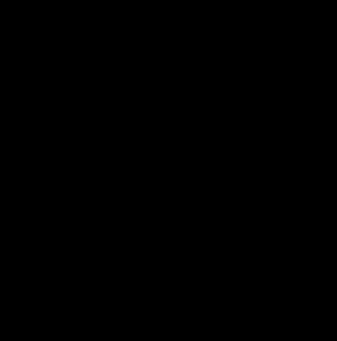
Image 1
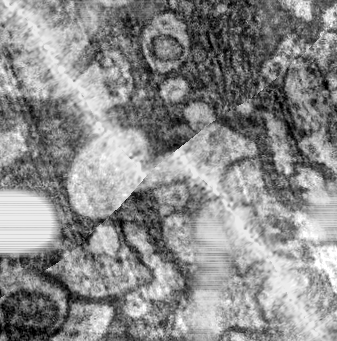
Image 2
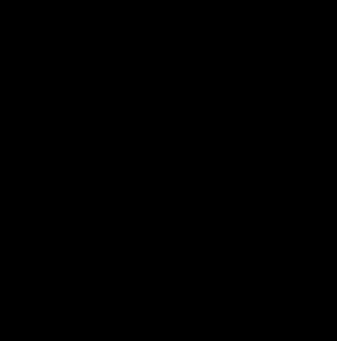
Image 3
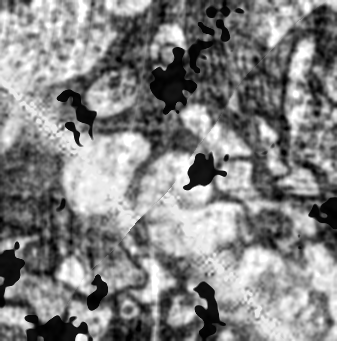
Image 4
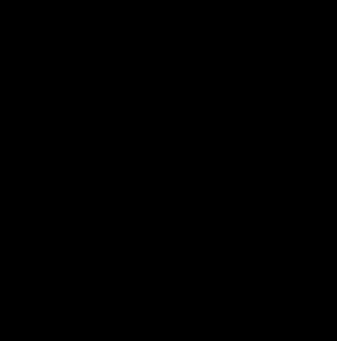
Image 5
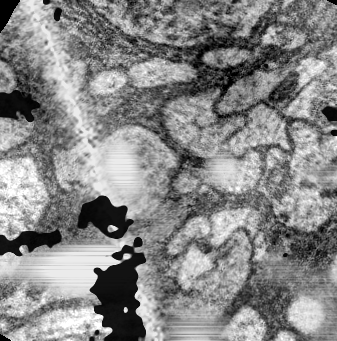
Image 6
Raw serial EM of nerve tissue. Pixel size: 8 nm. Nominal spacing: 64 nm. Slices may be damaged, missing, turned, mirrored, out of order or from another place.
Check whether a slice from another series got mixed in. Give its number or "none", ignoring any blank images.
none

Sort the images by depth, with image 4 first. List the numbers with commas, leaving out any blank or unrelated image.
4, 2, 6

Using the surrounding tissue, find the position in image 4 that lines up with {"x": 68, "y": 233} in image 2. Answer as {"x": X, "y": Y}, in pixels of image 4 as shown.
{"x": 69, "y": 233}

